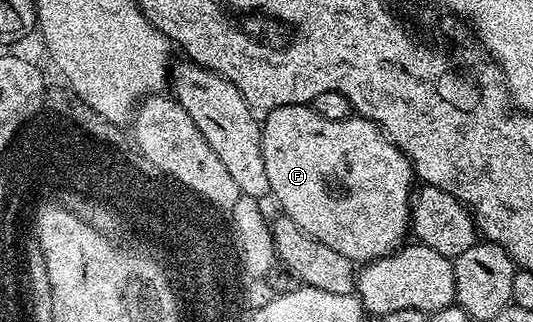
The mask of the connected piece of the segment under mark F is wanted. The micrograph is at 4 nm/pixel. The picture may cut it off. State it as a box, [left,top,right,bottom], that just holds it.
[260,105,414,263]

